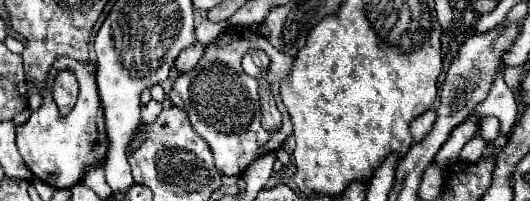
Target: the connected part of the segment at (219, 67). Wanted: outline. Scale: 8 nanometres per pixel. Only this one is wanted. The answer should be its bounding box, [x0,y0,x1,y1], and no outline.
[173,27,293,175]

